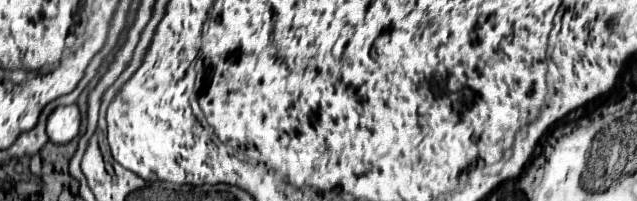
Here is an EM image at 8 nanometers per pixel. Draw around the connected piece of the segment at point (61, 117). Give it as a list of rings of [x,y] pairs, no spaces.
[[[76,104],[58,106],[50,116],[46,124],[46,134],[56,144],[66,144],[64,140],[72,140],[78,134],[80,128],[80,112]]]

